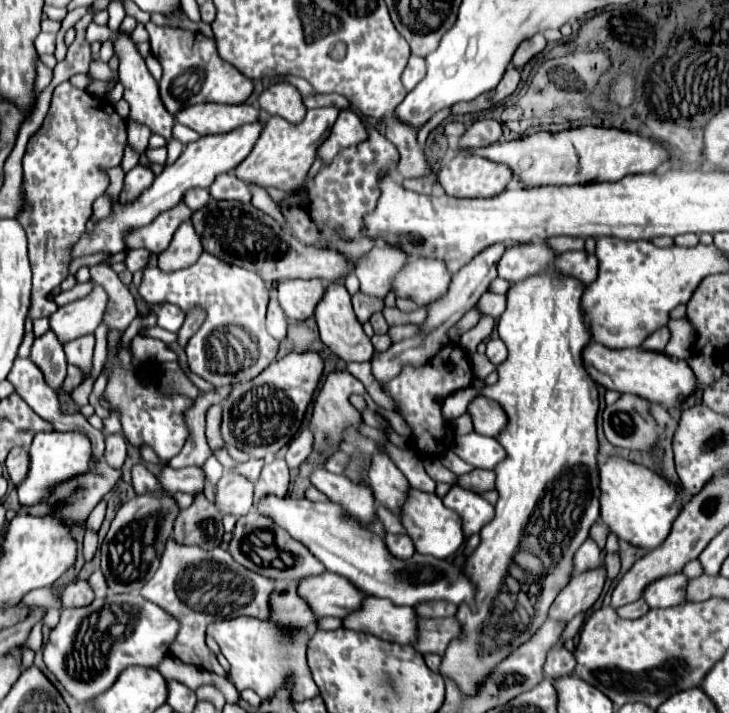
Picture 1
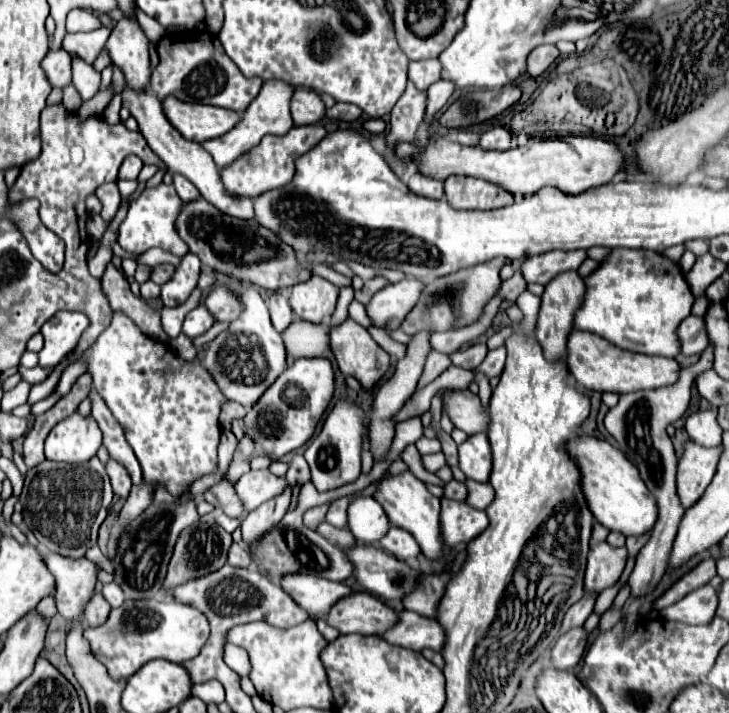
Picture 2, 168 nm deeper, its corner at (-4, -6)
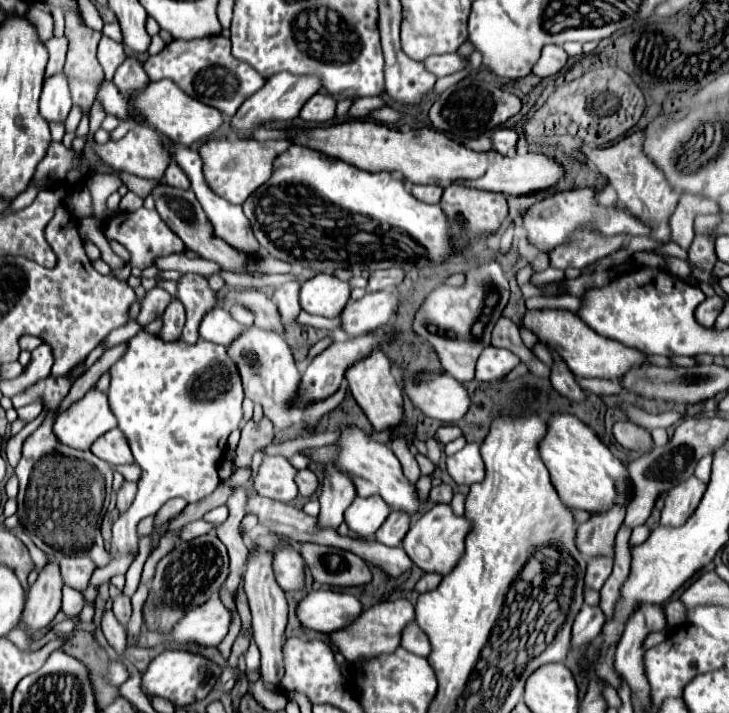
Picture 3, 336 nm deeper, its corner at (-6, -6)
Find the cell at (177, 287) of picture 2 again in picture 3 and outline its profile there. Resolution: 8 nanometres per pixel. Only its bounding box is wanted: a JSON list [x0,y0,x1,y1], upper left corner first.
[158,297,186,341]

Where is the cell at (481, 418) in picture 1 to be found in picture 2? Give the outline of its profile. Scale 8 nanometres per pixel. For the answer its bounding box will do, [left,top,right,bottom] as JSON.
[442,389,488,435]

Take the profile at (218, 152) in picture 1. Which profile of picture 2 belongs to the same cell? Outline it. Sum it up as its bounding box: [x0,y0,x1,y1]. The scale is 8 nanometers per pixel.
[204,79,294,167]

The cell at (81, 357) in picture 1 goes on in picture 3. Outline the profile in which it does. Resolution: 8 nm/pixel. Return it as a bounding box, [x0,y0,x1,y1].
[92,429,134,465]

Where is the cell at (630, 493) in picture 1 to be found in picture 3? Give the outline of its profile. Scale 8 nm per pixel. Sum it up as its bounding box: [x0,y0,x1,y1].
[540,415,632,513]

